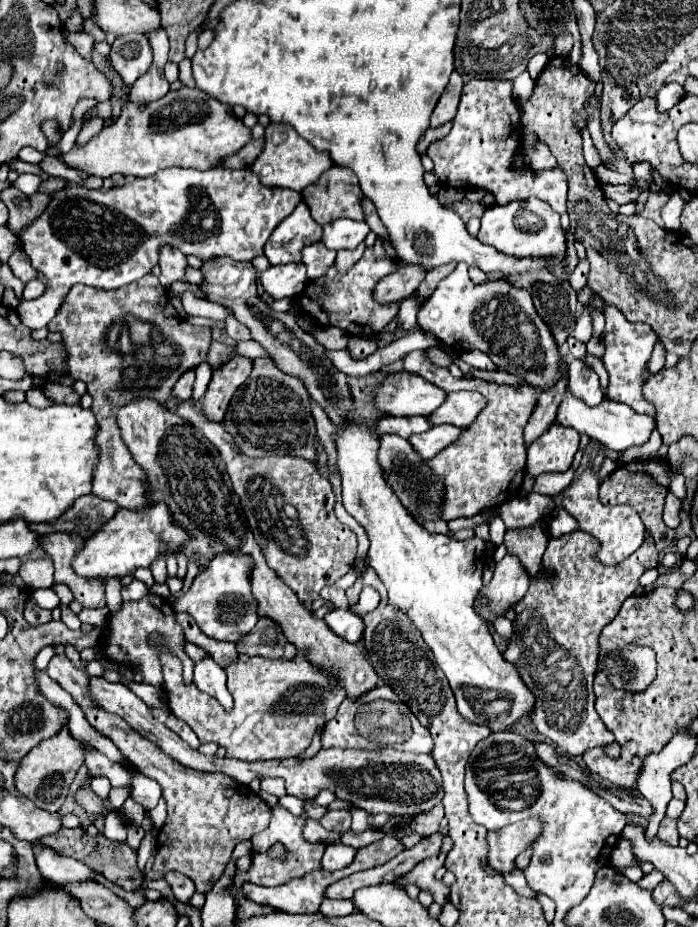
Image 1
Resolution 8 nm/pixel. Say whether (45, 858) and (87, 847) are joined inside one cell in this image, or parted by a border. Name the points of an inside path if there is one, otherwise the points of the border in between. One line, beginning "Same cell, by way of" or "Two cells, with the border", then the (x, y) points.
Two cells, with the border (38, 841), (42, 846), (47, 846), (54, 850), (56, 854), (79, 860), (99, 873)

